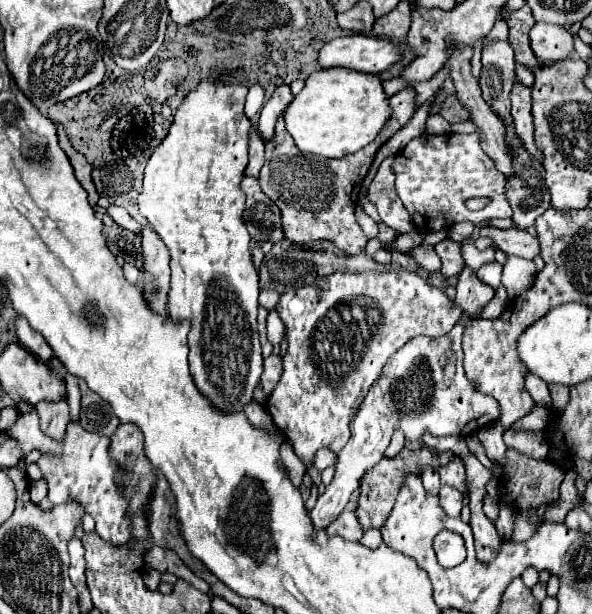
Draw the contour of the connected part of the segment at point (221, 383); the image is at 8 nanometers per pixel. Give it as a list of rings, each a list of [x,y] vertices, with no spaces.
[[[211,79],[199,83],[187,93],[175,113],[169,135],[153,151],[143,179],[143,191],[137,199],[141,215],[161,235],[171,253],[171,289],[169,315],[173,321],[189,317],[189,365],[199,391],[223,411],[243,411],[251,401],[253,389],[263,371],[261,345],[257,335],[257,299],[255,283],[259,283],[257,269],[251,261],[251,237],[243,223],[245,195],[239,187],[243,169],[247,167],[247,133],[251,121],[243,113],[247,95],[243,85],[223,85]]]

